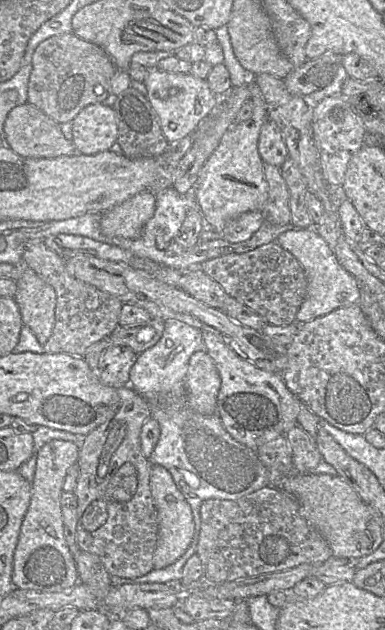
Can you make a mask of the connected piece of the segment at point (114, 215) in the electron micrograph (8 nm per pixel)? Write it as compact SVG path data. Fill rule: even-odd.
M150 191L141 192L128 201L102 213L101 232L109 238L139 238L155 210L155 195Z

